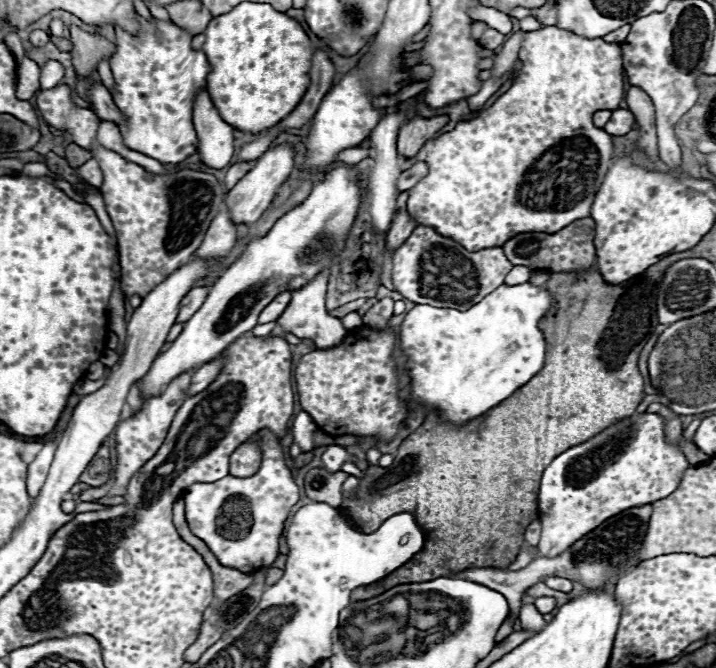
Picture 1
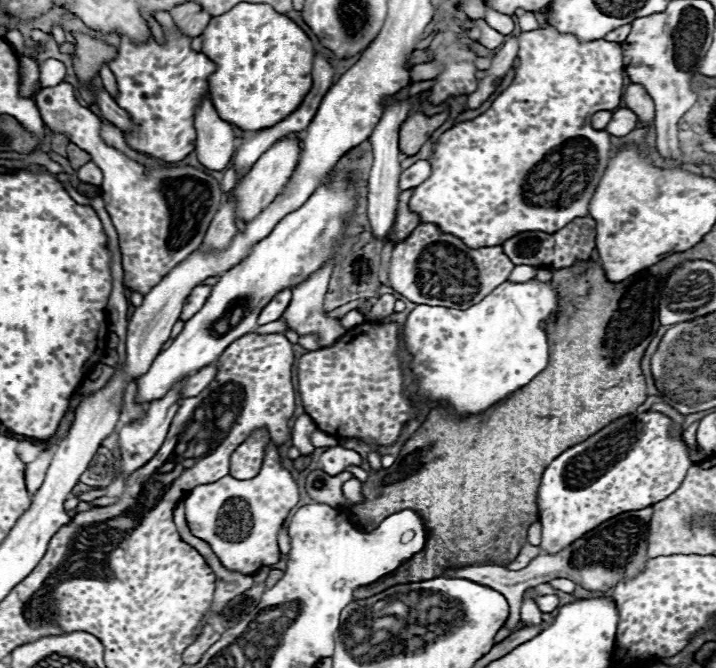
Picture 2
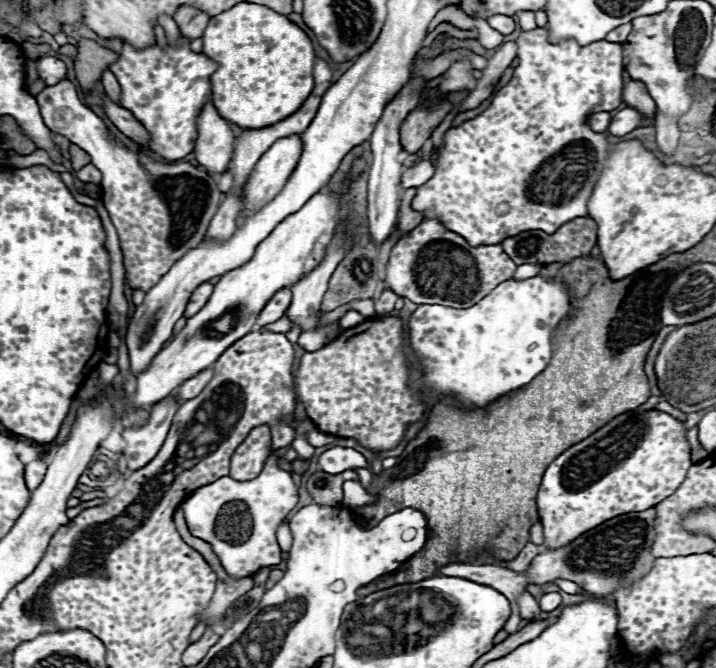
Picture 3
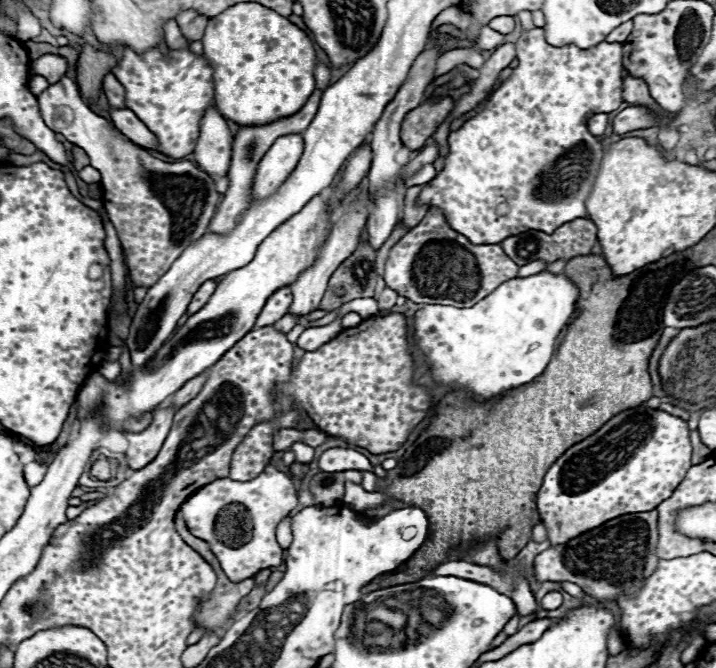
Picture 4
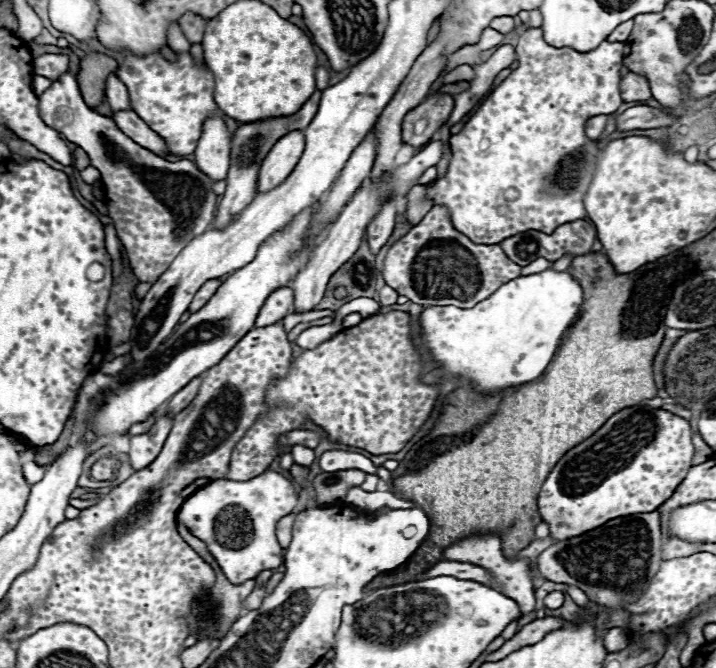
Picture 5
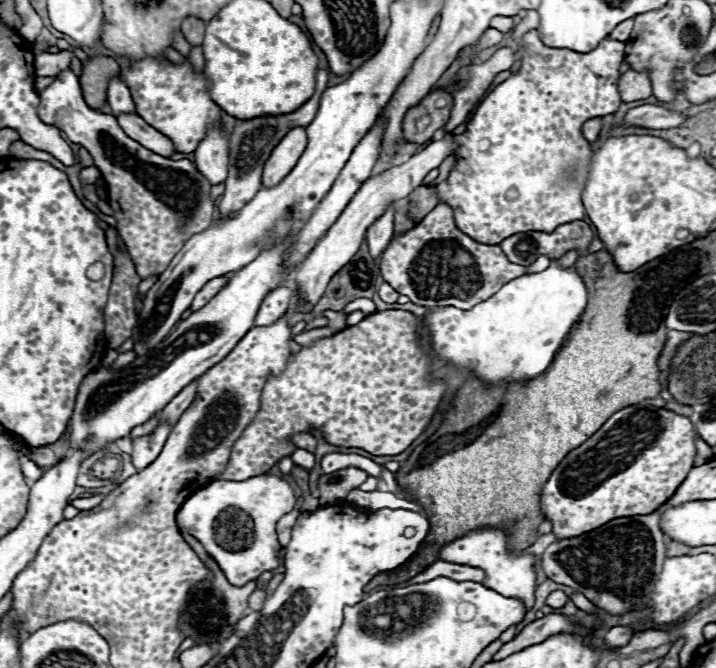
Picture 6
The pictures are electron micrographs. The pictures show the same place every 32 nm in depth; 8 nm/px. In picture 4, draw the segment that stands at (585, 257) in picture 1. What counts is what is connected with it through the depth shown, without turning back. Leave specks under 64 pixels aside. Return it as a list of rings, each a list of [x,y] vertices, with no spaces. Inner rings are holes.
[[[576,218],[560,226],[554,234],[544,234],[540,230],[528,230],[528,232],[510,236],[502,242],[502,248],[518,266],[524,266],[534,260],[556,262],[556,260],[570,260],[574,256],[588,256],[594,242],[596,242],[596,224],[590,218]]]

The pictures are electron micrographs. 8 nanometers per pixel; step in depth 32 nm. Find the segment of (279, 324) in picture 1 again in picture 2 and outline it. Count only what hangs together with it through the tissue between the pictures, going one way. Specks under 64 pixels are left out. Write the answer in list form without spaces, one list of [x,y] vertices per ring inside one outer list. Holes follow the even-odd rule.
[[[334,258],[326,266],[322,266],[318,272],[314,272],[306,282],[292,288],[292,300],[288,304],[288,310],[280,318],[280,320],[286,322],[286,328],[294,330],[298,336],[316,334],[320,346],[332,346],[332,342],[336,342],[336,338],[342,338],[344,330],[346,330],[346,328],[340,326],[340,320],[328,318],[326,312],[324,312],[324,294],[326,294],[326,288],[328,288],[328,278],[332,274],[332,268],[334,268]]]

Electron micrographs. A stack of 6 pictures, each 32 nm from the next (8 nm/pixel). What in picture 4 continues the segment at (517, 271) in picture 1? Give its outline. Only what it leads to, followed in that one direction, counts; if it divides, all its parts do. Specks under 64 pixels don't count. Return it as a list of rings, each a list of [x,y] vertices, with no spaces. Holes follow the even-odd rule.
[[[536,260],[536,262],[530,262],[530,264],[524,264],[518,268],[518,278],[528,278],[532,274],[540,274],[542,270],[546,270],[548,262],[542,262],[542,260]]]

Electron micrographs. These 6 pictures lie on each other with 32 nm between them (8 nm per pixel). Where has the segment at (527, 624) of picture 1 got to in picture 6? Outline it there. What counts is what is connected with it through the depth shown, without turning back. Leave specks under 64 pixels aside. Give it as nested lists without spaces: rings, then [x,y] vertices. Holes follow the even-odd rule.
[[[484,528],[484,530],[472,530],[466,536],[446,544],[440,550],[440,560],[444,562],[454,562],[454,564],[466,564],[474,568],[482,568],[486,572],[486,580],[482,582],[484,586],[498,590],[504,596],[520,598],[520,602],[530,610],[534,606],[534,590],[536,590],[536,572],[534,556],[524,556],[520,552],[508,552],[506,550],[506,532],[500,528]]]

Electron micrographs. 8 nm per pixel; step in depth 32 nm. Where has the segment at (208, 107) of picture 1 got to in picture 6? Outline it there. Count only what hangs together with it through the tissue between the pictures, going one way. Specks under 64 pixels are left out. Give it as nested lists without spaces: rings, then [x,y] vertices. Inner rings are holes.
[[[216,122],[194,152],[196,168],[210,180],[220,184],[228,176],[228,134],[222,122]]]

